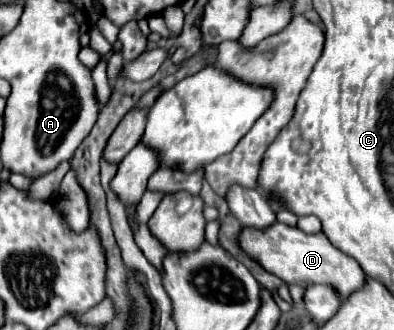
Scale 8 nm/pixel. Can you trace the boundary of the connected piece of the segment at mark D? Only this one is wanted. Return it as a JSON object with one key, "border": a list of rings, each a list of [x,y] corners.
{"border":[[[275,222],[267,230],[241,228],[241,232],[237,234],[237,242],[251,260],[261,264],[267,272],[275,274],[287,284],[299,284],[305,288],[313,284],[331,284],[339,290],[341,296],[349,296],[365,282],[361,266],[349,256],[345,256],[341,250],[337,250],[321,232],[307,236],[297,226],[291,228],[281,222]]]}

